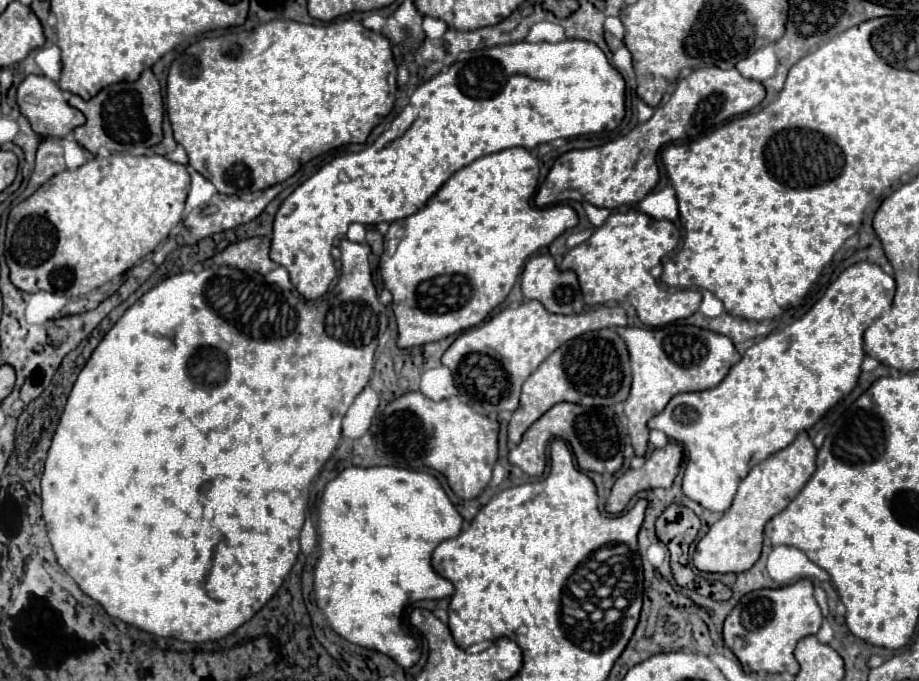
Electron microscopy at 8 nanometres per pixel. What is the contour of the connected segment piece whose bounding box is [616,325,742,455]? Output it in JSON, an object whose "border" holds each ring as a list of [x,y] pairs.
{"border":[[[668,325],[660,329],[618,327],[616,331],[626,341],[632,361],[632,389],[624,401],[624,413],[636,455],[644,455],[648,449],[648,421],[658,415],[674,395],[716,387],[728,375],[730,367],[742,359],[726,335],[694,325]]]}

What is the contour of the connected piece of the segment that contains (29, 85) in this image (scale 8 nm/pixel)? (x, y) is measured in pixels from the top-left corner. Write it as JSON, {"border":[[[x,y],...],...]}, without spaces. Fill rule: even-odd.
{"border":[[[28,75],[20,87],[18,87],[18,93],[16,93],[16,101],[18,101],[18,107],[20,107],[20,113],[28,119],[30,127],[34,133],[42,135],[42,137],[54,137],[54,139],[64,139],[72,129],[84,125],[84,115],[70,107],[60,91],[60,87],[48,79],[48,77],[42,77],[42,75]]]}

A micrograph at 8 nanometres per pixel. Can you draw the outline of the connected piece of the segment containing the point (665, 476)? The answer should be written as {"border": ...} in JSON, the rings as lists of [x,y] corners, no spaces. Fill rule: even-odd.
{"border":[[[670,441],[666,447],[656,449],[640,469],[628,469],[616,479],[610,497],[606,501],[608,513],[620,513],[628,501],[642,489],[668,489],[680,471],[682,445]]]}

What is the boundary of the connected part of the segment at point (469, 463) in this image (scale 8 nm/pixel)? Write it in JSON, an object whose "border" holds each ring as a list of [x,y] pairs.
{"border":[[[444,365],[436,367],[436,369],[428,369],[422,375],[420,391],[406,393],[406,395],[402,395],[402,397],[398,397],[398,399],[394,399],[392,403],[386,405],[386,409],[382,413],[382,443],[386,447],[386,453],[400,467],[410,467],[410,469],[428,467],[428,469],[440,471],[448,479],[456,497],[460,497],[460,499],[478,497],[484,491],[484,487],[490,483],[492,469],[498,461],[498,421],[490,421],[488,417],[470,409],[468,403],[462,403],[460,391],[454,387],[452,373]]]}

